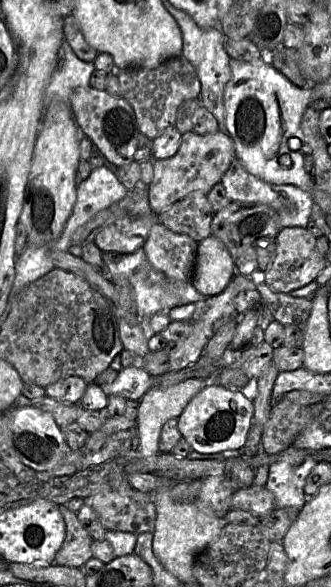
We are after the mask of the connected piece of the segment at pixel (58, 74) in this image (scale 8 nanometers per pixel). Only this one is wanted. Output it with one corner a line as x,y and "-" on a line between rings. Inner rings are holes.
63,40
58,52
58,65
46,86
44,101
59,99
68,103
70,94
77,87
89,86
93,62
80,60
70,45

